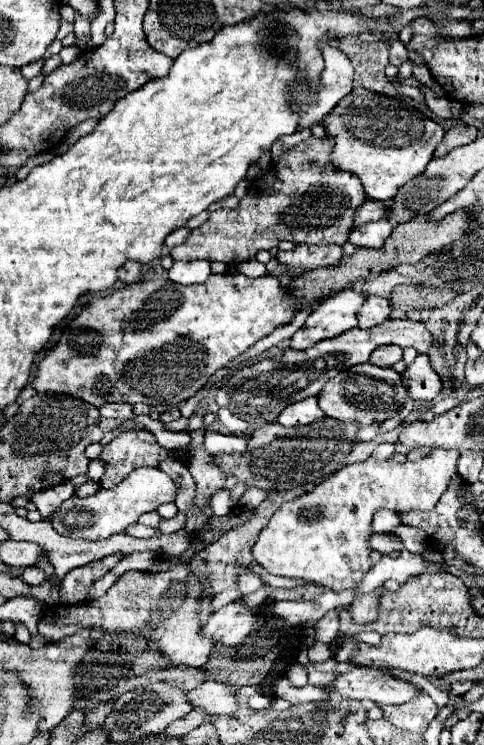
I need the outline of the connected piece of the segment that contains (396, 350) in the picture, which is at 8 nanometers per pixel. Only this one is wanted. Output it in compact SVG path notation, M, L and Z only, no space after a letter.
M400 346L376 348L370 356L370 364L376 364L376 366L394 366L400 360L402 360L402 348Z

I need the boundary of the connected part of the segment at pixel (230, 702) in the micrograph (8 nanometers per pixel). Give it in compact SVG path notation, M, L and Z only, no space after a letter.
M206 680L188 694L188 702L194 708L202 708L208 716L234 714L238 710L238 698L234 694L236 690L236 686Z

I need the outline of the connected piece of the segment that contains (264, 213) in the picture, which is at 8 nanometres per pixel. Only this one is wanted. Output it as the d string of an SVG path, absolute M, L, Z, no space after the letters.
M314 136L294 146L282 160L272 164L262 178L250 182L250 190L236 210L222 208L212 212L208 222L192 230L184 244L170 250L170 256L186 262L216 260L234 266L254 258L260 250L276 248L282 240L342 246L350 232L350 220L354 218L356 208L366 202L366 194L354 174L336 170L328 162L332 148L334 140Z

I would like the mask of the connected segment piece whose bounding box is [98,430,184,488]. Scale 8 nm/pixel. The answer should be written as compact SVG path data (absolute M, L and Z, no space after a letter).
M148 430L122 432L110 444L106 444L98 456L98 460L104 464L100 488L112 488L120 484L136 468L158 468L158 464L166 458L184 462L182 452L162 448Z

